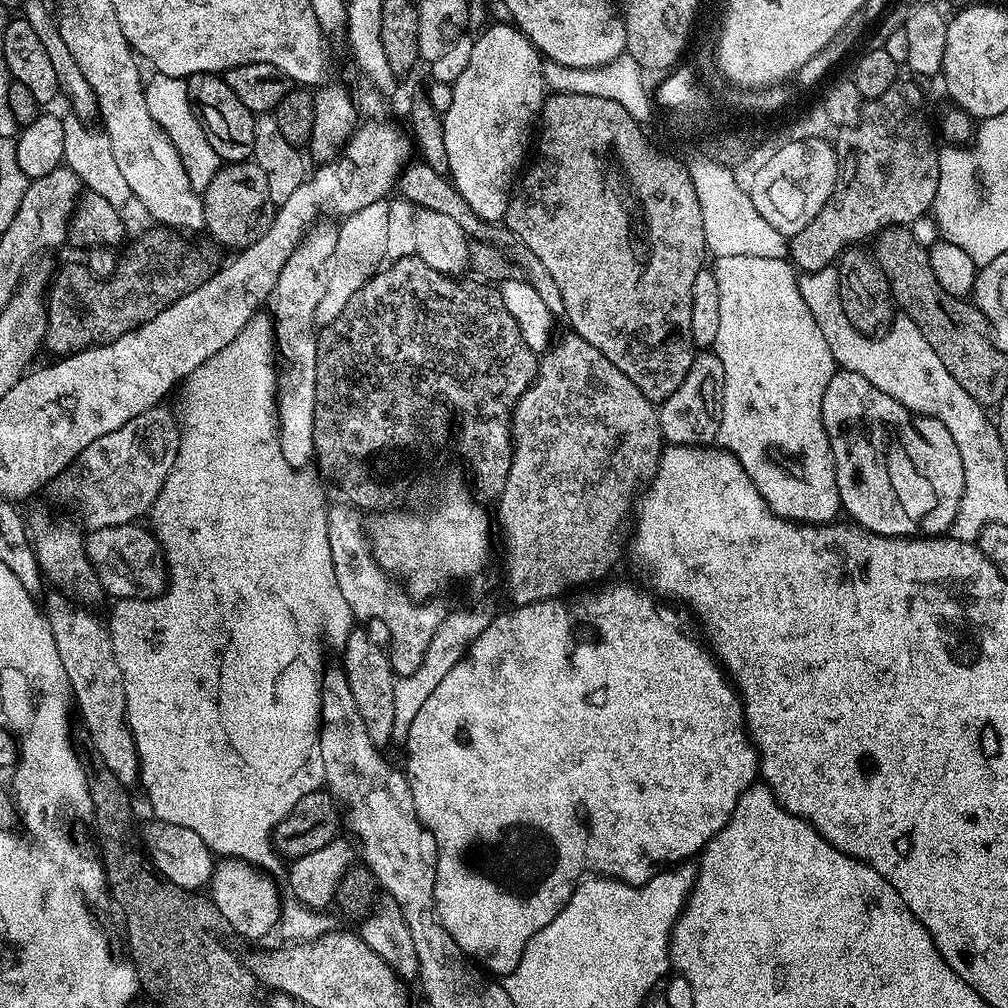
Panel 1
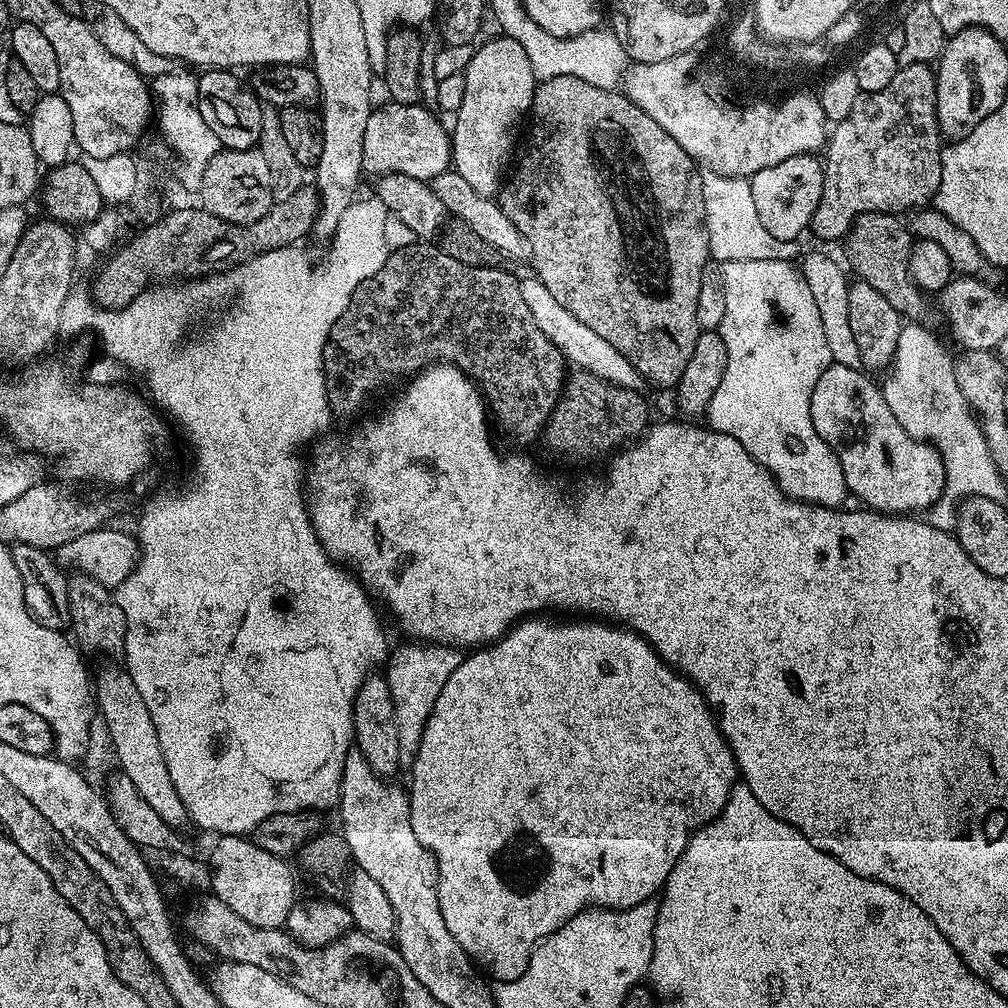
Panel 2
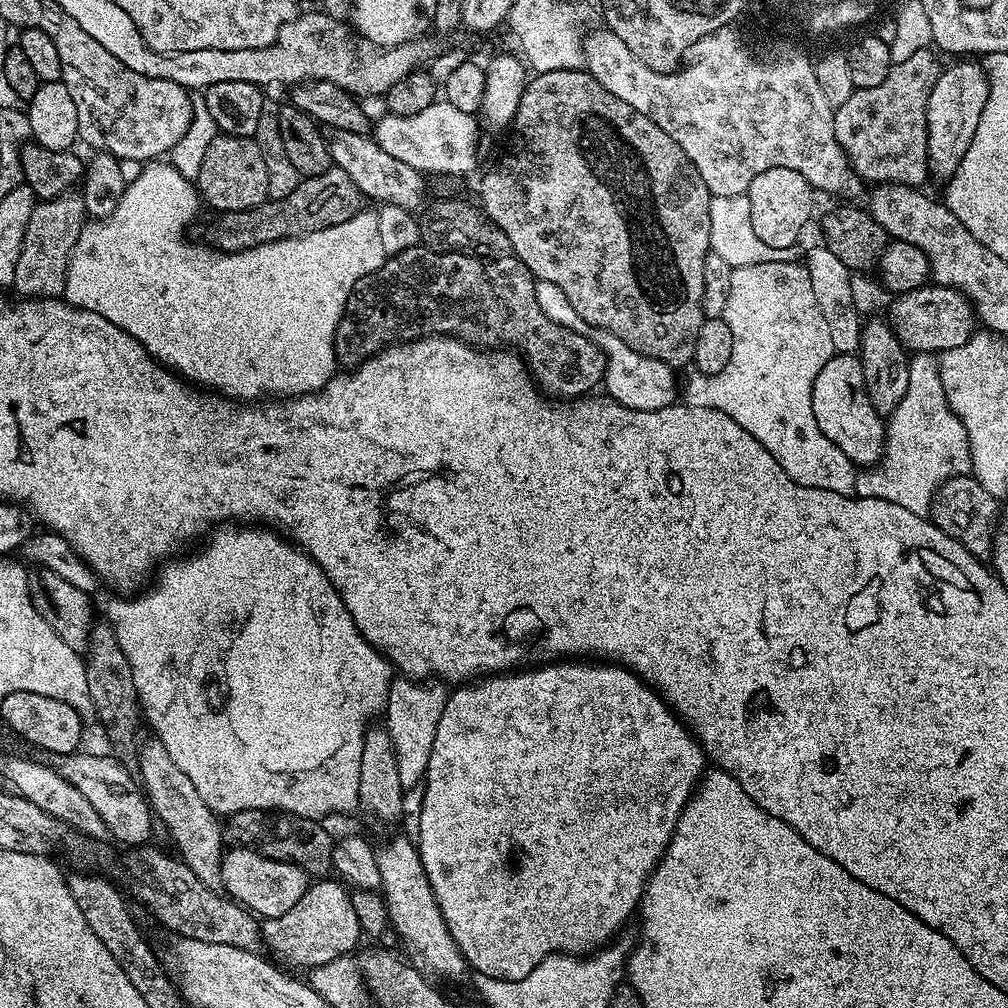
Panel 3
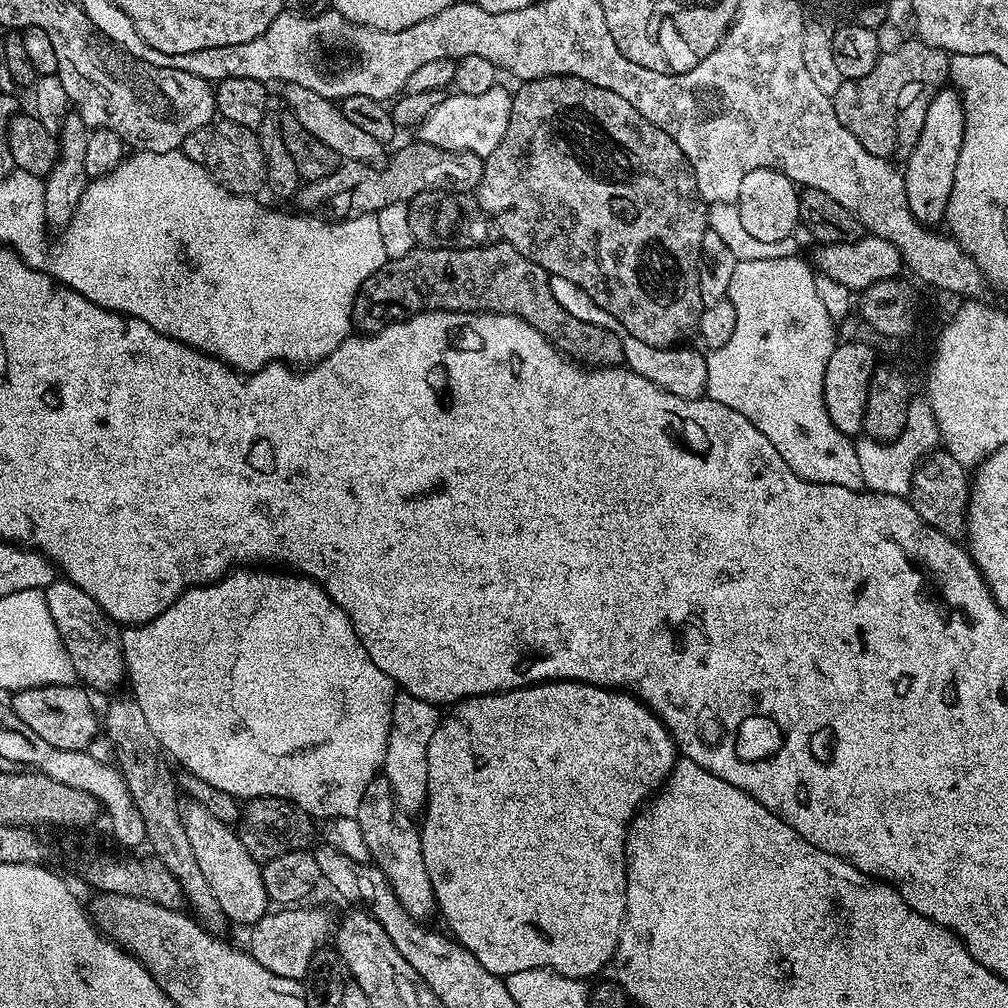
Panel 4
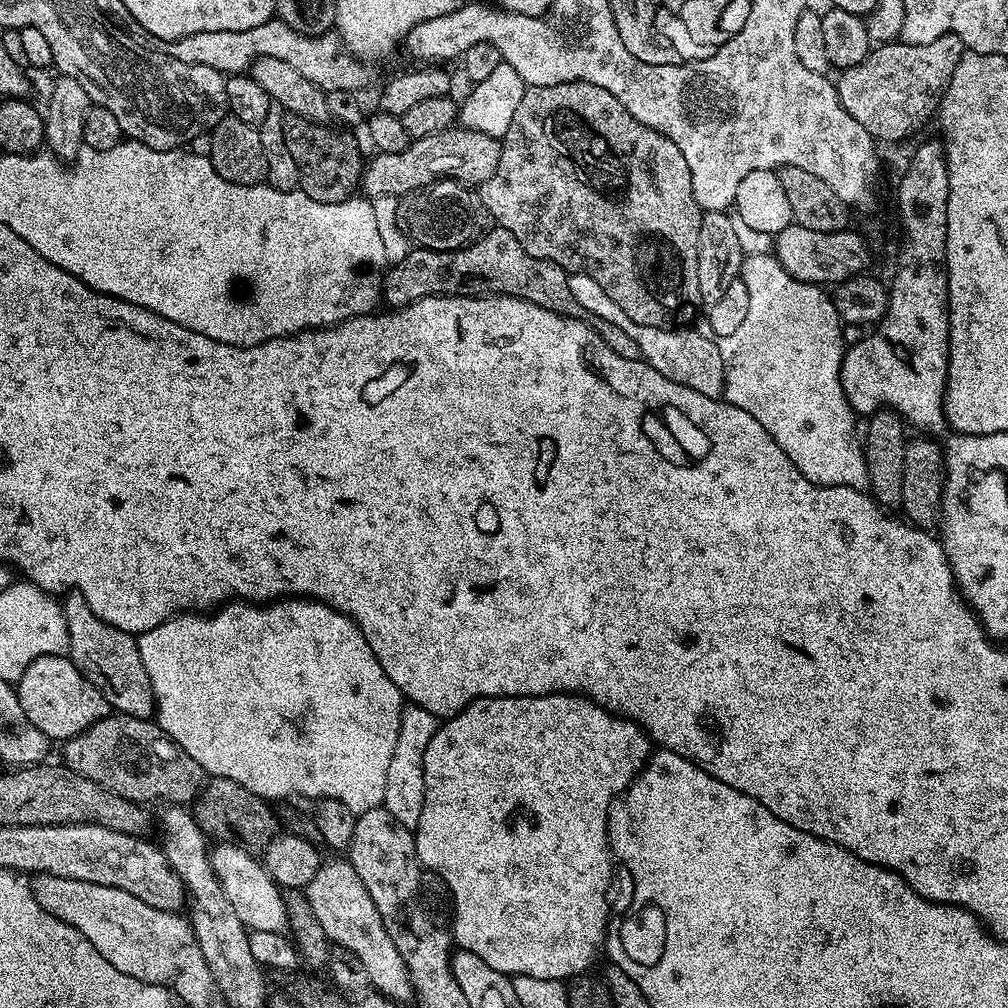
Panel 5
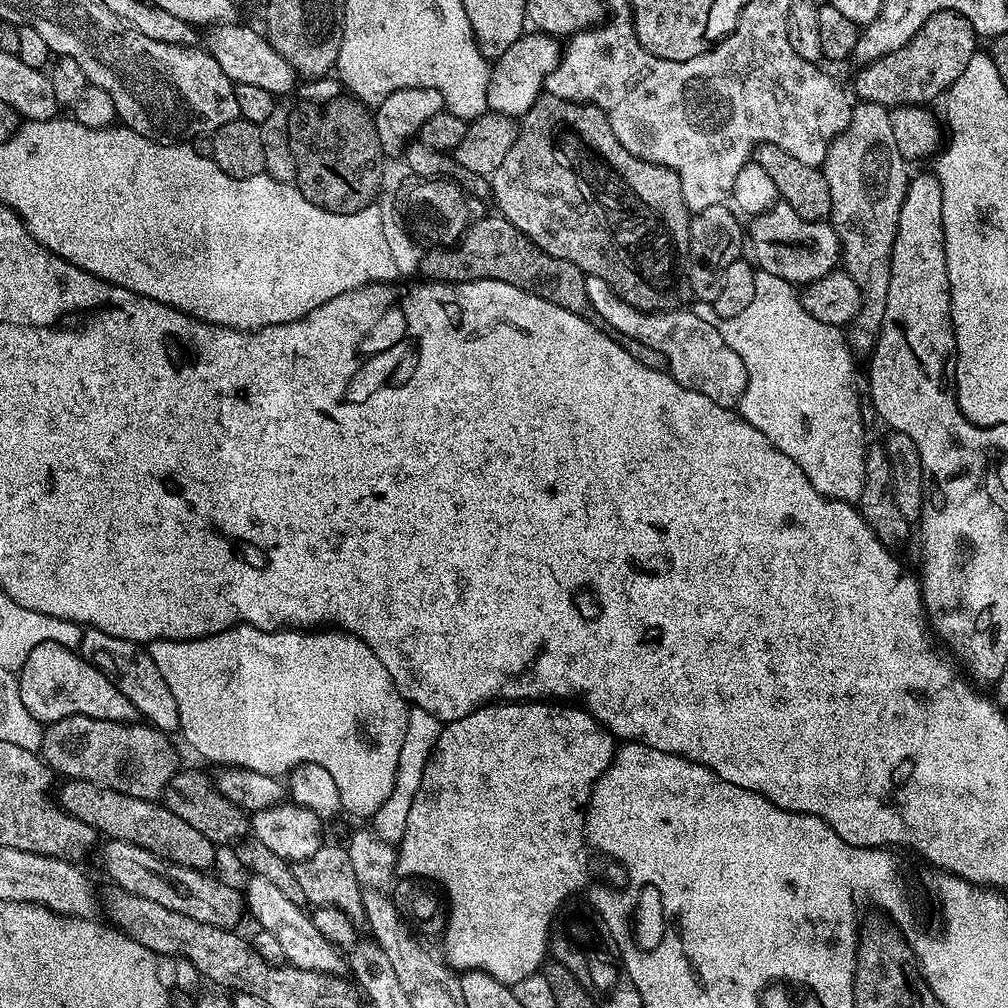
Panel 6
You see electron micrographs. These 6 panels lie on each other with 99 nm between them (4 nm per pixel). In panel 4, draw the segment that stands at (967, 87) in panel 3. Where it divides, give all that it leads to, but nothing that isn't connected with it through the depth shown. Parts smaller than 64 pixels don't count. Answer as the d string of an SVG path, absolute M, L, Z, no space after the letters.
M945 86L930 102L930 110L926 110L926 122L922 122L922 134L918 134L918 142L914 150L906 157L903 165L904 185L906 186L906 200L914 218L922 225L936 226L948 215L950 190L954 190L954 170L958 167L958 150L962 146L964 133L964 100L955 87Z

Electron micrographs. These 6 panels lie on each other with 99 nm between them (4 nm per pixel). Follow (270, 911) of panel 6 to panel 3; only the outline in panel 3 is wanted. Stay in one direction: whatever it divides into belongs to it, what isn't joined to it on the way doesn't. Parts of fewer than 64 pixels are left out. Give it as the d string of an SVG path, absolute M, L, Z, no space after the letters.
M155 736L139 745L138 776L148 797L149 805L155 817L166 826L173 842L176 844L175 851L179 859L194 871L202 882L212 887L221 885L221 864L223 862L224 830L219 822L216 813L212 812L202 798L199 797L198 790L194 788L194 782L190 781L185 773L170 758L165 744Z

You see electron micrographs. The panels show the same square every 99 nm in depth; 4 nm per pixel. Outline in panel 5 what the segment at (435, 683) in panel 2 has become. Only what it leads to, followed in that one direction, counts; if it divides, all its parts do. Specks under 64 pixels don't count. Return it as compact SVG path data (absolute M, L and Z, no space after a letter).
M416 704L405 705L399 720L397 741L394 744L393 757L386 770L386 791L383 795L383 807L390 815L407 828L415 829L421 817L422 802L425 801L424 756L426 746L439 728L439 719Z

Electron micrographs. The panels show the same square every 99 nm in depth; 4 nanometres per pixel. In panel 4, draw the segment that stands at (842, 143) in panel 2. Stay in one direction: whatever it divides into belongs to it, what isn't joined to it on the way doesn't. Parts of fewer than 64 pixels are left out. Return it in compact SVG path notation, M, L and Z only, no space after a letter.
M913 38L898 50L881 55L878 66L866 74L866 78L845 80L832 97L832 105L838 114L838 122L870 150L870 154L884 160L895 161L896 156L906 158L922 134L922 122L926 122L926 110L930 102L949 79L949 53Z

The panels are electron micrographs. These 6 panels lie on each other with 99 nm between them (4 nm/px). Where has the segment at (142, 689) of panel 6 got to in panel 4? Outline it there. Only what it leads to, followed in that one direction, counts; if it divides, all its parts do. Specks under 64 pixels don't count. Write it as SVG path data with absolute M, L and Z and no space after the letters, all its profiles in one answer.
M67 578L56 579L49 588L43 589L43 593L46 606L50 606L50 618L54 618L54 626L58 626L62 646L66 646L66 654L70 654L76 680L100 692L108 692L125 683L124 651L120 649L121 629L116 621L104 613L102 606L98 606L98 602L94 602L86 590Z

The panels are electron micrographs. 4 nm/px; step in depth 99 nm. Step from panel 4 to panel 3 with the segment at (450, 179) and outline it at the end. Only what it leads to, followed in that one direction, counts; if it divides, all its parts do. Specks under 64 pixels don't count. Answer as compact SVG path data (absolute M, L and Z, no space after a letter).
M333 166L322 174L301 179L300 184L294 186L294 191L286 194L286 198L267 199L250 210L217 215L217 220L205 230L203 239L221 252L241 252L266 242L305 236L338 226L357 216L365 204L366 197L358 190L358 186L354 186L354 182L350 182L350 174Z

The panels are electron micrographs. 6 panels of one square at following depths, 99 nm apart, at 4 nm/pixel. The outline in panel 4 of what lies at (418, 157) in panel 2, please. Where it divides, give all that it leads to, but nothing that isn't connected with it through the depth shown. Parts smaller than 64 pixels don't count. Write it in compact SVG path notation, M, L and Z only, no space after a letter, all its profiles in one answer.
M497 86L486 90L486 94L477 96L459 91L453 95L445 95L438 110L434 110L430 118L421 122L418 129L419 143L429 144L447 152L473 152L475 156L487 158L498 146L498 142L502 142L502 134L506 134L513 93L507 92L503 86Z

